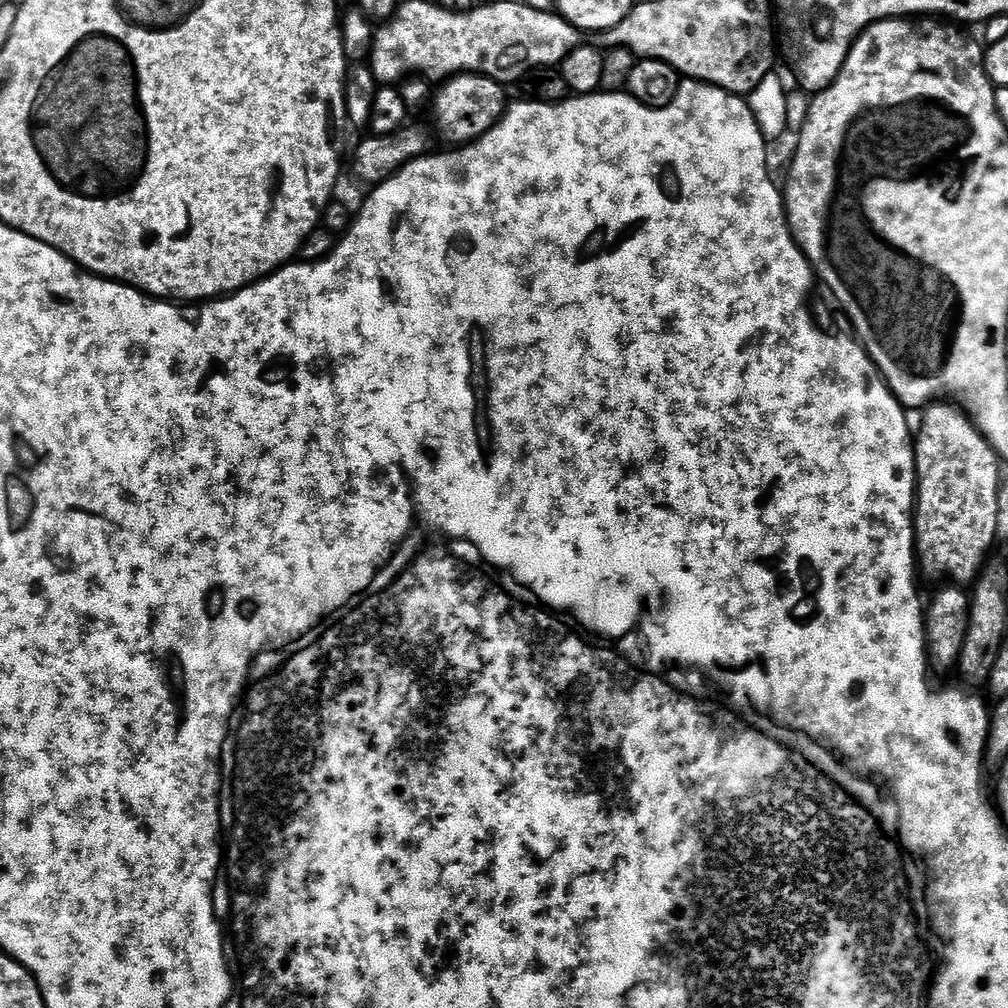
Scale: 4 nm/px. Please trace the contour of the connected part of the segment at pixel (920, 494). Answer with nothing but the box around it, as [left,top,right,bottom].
[914,403,1002,578]

